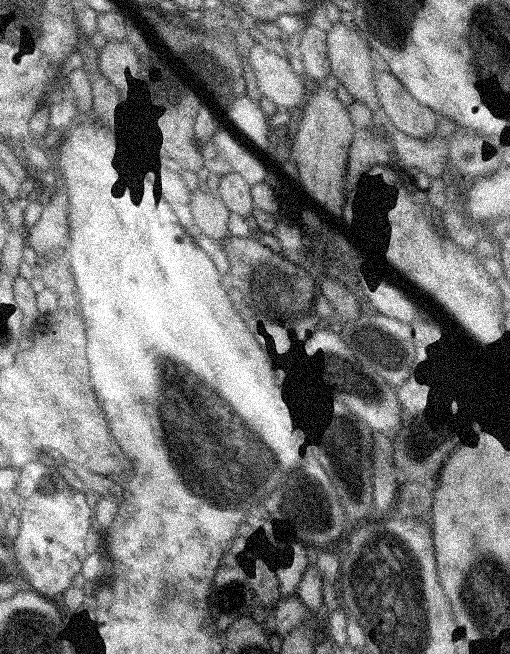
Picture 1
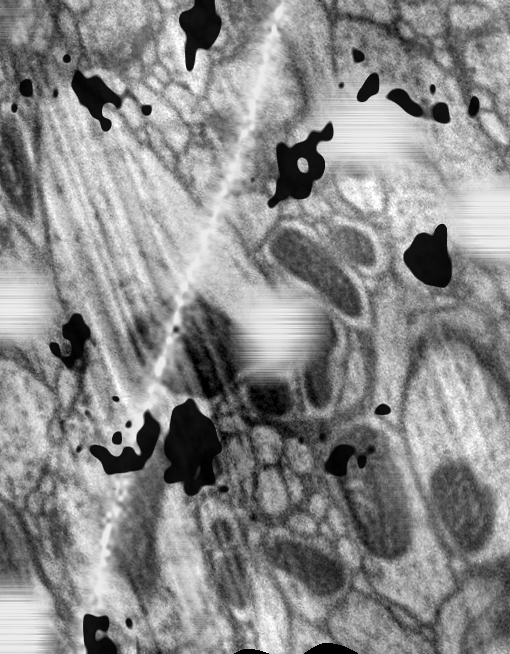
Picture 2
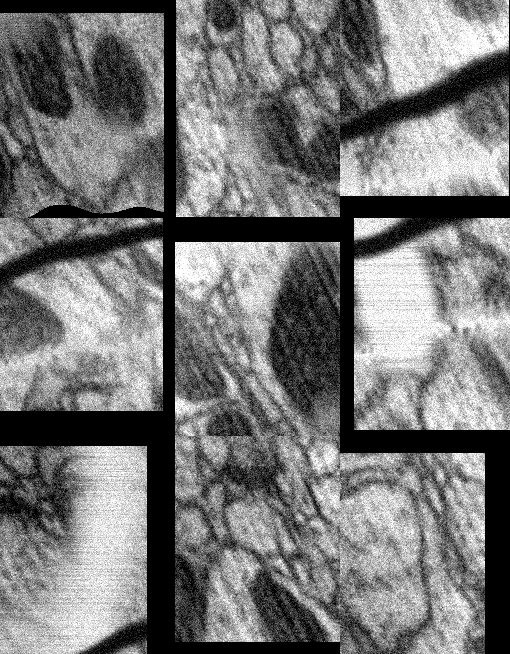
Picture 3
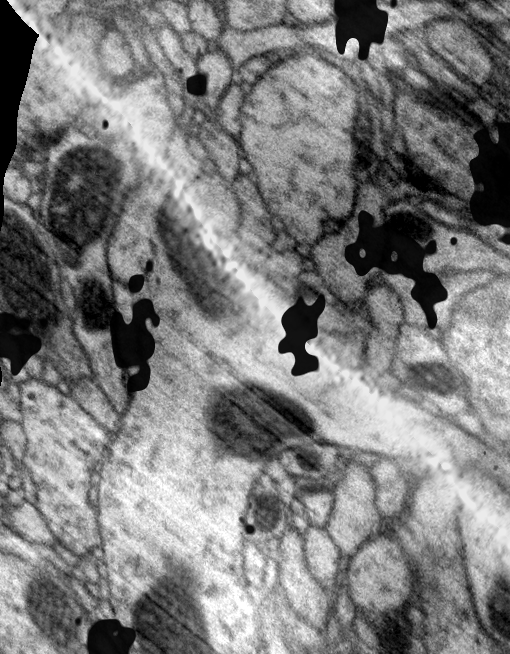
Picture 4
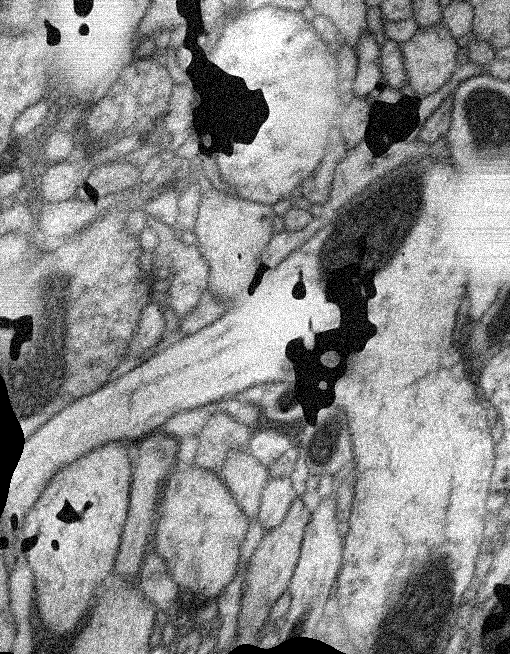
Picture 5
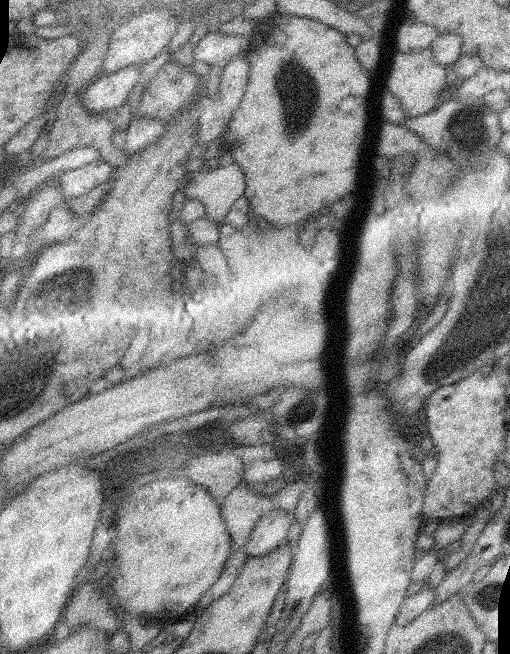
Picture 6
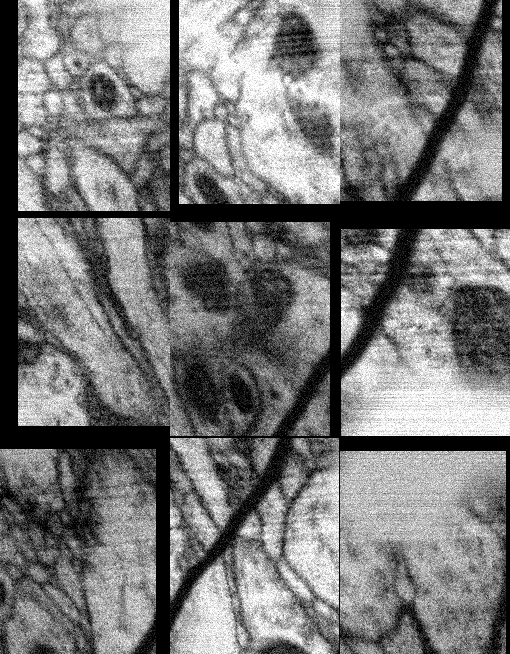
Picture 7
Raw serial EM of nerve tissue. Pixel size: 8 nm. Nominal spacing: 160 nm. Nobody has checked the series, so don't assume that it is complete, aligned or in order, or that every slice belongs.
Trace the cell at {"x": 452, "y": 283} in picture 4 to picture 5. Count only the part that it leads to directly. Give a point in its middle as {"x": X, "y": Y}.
{"x": 192, "y": 272}

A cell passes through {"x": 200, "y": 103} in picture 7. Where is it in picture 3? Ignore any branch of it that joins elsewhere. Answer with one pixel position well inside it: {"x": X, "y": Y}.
{"x": 322, "y": 456}

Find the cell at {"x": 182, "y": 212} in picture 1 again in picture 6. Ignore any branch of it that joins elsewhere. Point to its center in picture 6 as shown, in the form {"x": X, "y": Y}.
{"x": 411, "y": 76}

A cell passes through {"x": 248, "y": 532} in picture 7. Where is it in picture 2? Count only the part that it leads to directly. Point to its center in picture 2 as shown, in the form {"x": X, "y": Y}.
{"x": 271, "y": 499}

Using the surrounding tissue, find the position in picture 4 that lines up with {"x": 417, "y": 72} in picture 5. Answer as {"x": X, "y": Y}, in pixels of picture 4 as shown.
{"x": 157, "y": 118}

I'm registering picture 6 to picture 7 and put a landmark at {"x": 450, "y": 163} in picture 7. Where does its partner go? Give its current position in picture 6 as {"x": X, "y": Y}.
{"x": 92, "y": 186}

